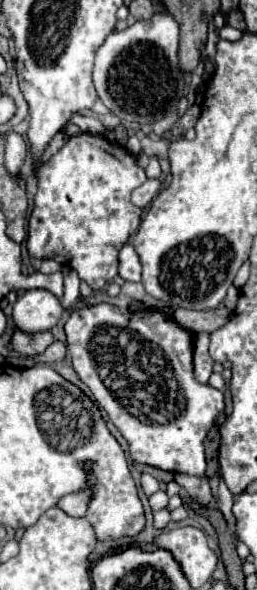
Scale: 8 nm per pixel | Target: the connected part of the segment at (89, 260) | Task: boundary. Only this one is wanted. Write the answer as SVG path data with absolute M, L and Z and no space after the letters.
M77 134L39 168L37 178L39 190L29 216L29 254L69 266L93 290L101 290L117 276L117 254L141 224L141 208L131 202L131 192L147 180L145 170L113 142Z

